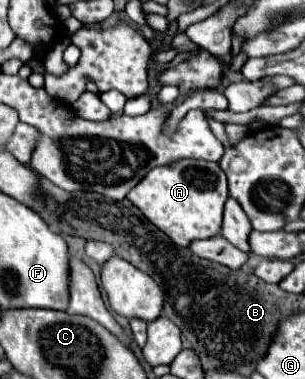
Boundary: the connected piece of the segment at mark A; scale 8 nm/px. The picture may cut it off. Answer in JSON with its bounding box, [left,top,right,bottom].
[128,159,228,247]

